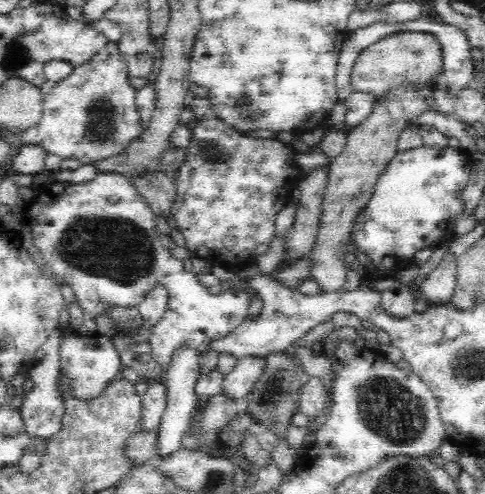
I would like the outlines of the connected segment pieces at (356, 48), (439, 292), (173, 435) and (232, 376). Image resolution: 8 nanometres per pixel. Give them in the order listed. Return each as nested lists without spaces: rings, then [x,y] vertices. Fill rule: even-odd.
[[[376,20],[370,26],[359,28],[348,34],[347,39],[342,43],[337,60],[335,83],[338,102],[347,99],[348,95],[354,91],[351,87],[350,75],[360,52],[376,41],[382,40],[386,35],[400,33],[400,30],[402,30],[400,25]]]
[[[448,250],[420,286],[419,294],[424,294],[432,304],[447,304],[456,286],[457,258]]]
[[[182,345],[180,349],[174,351],[172,355],[167,375],[164,378],[166,383],[166,410],[162,415],[162,420],[158,426],[158,453],[157,457],[164,458],[170,456],[177,450],[182,449],[181,440],[185,432],[189,429],[194,414],[200,409],[201,401],[195,393],[195,386],[199,377],[198,350]]]
[[[257,356],[239,358],[232,370],[224,376],[222,393],[236,400],[240,414],[246,411],[247,394],[255,388],[259,376],[265,369],[266,359]]]

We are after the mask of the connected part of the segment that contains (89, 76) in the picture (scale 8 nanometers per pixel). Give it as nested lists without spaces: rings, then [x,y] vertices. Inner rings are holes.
[[[108,41],[98,52],[98,56],[75,68],[48,94],[43,95],[41,119],[38,124],[19,134],[20,141],[24,145],[41,146],[47,153],[56,154],[63,159],[78,159],[84,165],[94,164],[124,152],[126,147],[144,132],[135,103],[137,90],[130,85],[128,76],[126,57],[119,51],[117,42]]]

